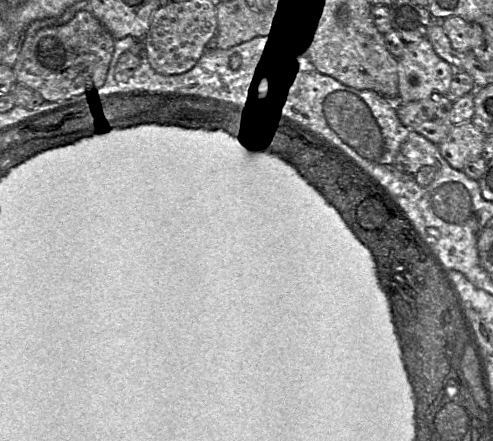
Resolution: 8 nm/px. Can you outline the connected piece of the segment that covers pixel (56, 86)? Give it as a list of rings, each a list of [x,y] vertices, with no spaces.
[[[83,9],[67,23],[43,27],[37,31],[25,29],[20,52],[13,67],[18,84],[39,93],[45,101],[71,99],[81,94],[94,94],[108,77],[115,50],[115,38],[90,11]]]

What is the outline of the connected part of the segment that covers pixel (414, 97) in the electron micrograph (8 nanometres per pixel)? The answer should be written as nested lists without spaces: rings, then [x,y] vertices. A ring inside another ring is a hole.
[[[426,37],[406,43],[398,58],[398,101],[407,103],[429,98],[432,94],[445,95],[454,72],[455,69],[435,53]]]

